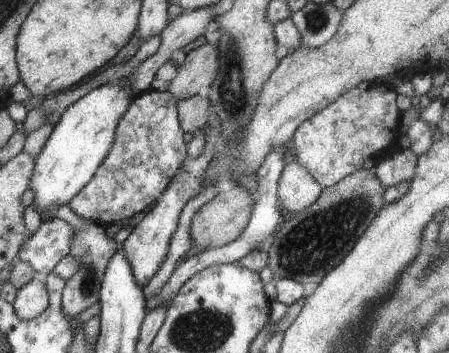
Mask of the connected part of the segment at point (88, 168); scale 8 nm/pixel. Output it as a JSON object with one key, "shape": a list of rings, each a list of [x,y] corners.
{"shape":[[[120,79],[115,85],[98,86],[60,111],[59,120],[34,158],[34,168],[28,183],[28,187],[33,189],[33,204],[38,213],[49,206],[67,204],[91,179],[95,169],[107,155],[115,126],[133,98],[126,81]]]}

